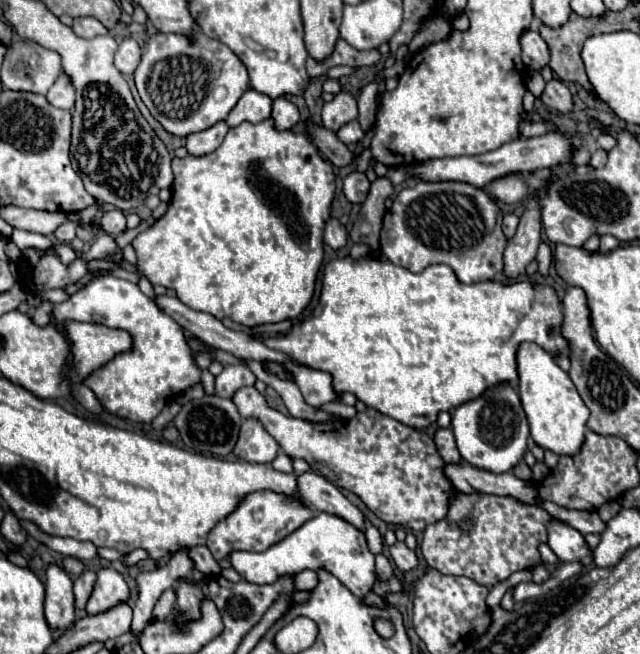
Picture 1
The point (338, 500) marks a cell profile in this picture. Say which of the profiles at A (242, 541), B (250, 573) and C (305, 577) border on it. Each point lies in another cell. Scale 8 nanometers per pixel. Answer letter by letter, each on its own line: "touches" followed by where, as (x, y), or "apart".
A: touches (306, 504)
B: touches (342, 518)
C: apart

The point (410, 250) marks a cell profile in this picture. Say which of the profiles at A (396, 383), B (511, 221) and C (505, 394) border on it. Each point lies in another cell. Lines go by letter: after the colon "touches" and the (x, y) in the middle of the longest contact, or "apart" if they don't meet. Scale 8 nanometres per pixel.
A: touches (433, 264)
B: touches (502, 229)
C: apart

